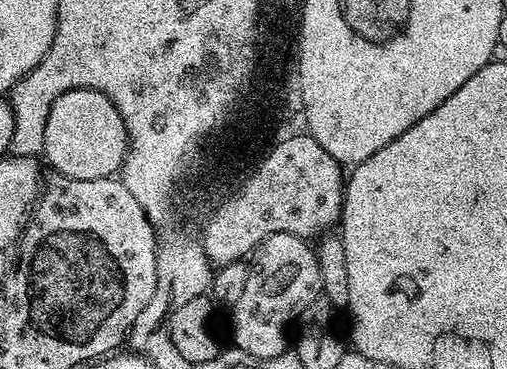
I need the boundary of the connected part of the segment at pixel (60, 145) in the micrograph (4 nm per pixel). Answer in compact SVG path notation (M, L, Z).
M87 89L68 91L54 101L41 140L45 142L43 159L53 166L56 174L72 179L108 179L116 176L129 149L129 134L119 109L115 109L103 93Z

